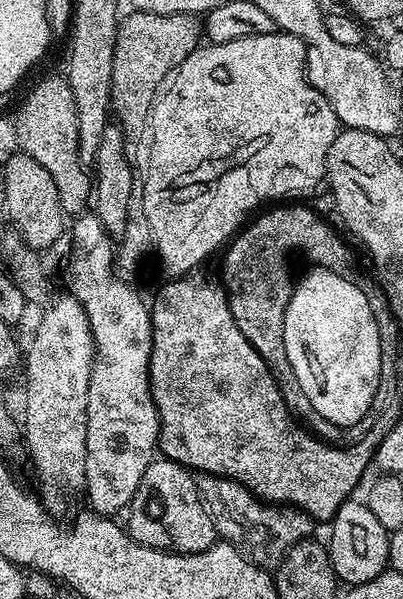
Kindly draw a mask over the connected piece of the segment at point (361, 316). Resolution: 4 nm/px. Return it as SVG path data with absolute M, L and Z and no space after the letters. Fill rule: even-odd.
M317 266L309 269L309 274L304 279L297 281L292 287L290 304L286 308L286 324L284 325L284 335L286 336L286 356L290 356L290 368L294 370L298 378L298 384L302 386L302 391L306 394L306 400L310 400L314 410L319 415L324 416L330 423L341 427L356 426L359 422L363 423L366 419L368 409L371 406L371 400L374 399L375 389L378 388L379 369L382 365L382 326L376 323L376 314L372 311L372 306L368 303L368 298L363 290L351 282L351 277L338 276L337 273L327 270L324 267Z

